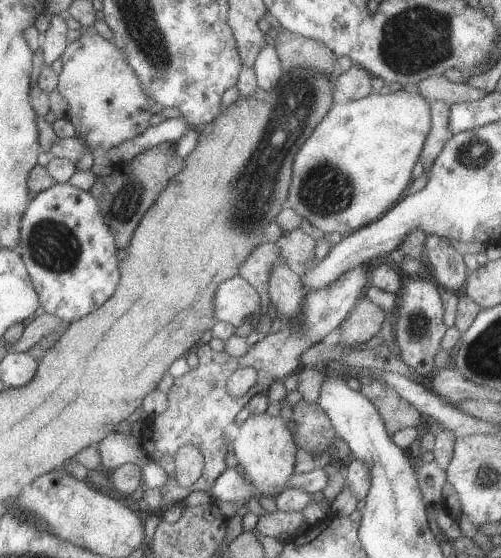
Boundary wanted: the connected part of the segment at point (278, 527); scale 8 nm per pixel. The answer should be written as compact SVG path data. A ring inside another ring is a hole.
M276 509L262 512L257 517L255 533L275 539L277 539L278 534L283 533L291 538L295 534L296 528L305 522L300 511L285 513Z

